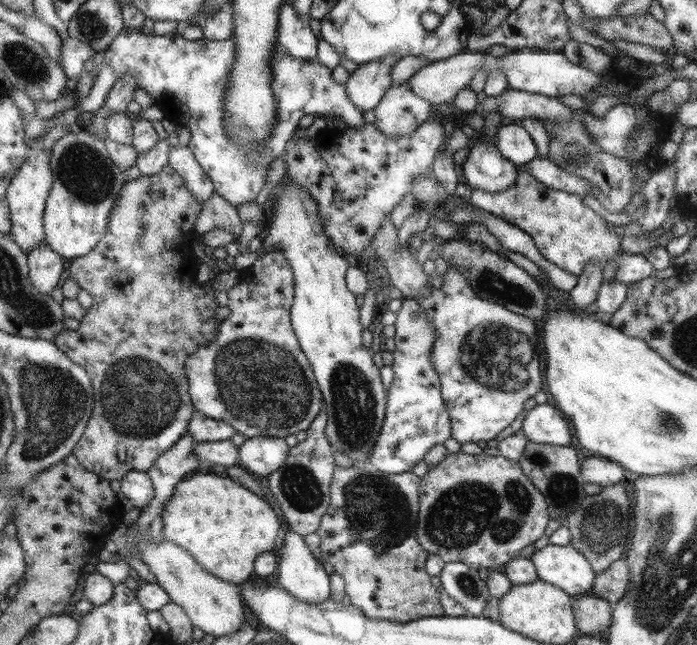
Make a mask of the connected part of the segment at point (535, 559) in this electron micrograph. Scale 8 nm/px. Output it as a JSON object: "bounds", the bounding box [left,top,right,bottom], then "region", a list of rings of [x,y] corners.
{"bounds":[530,544,593,596],"region":[[[547,544],[533,552],[530,562],[538,580],[556,586],[569,596],[581,596],[591,588],[593,570],[587,558],[570,545]]]}

